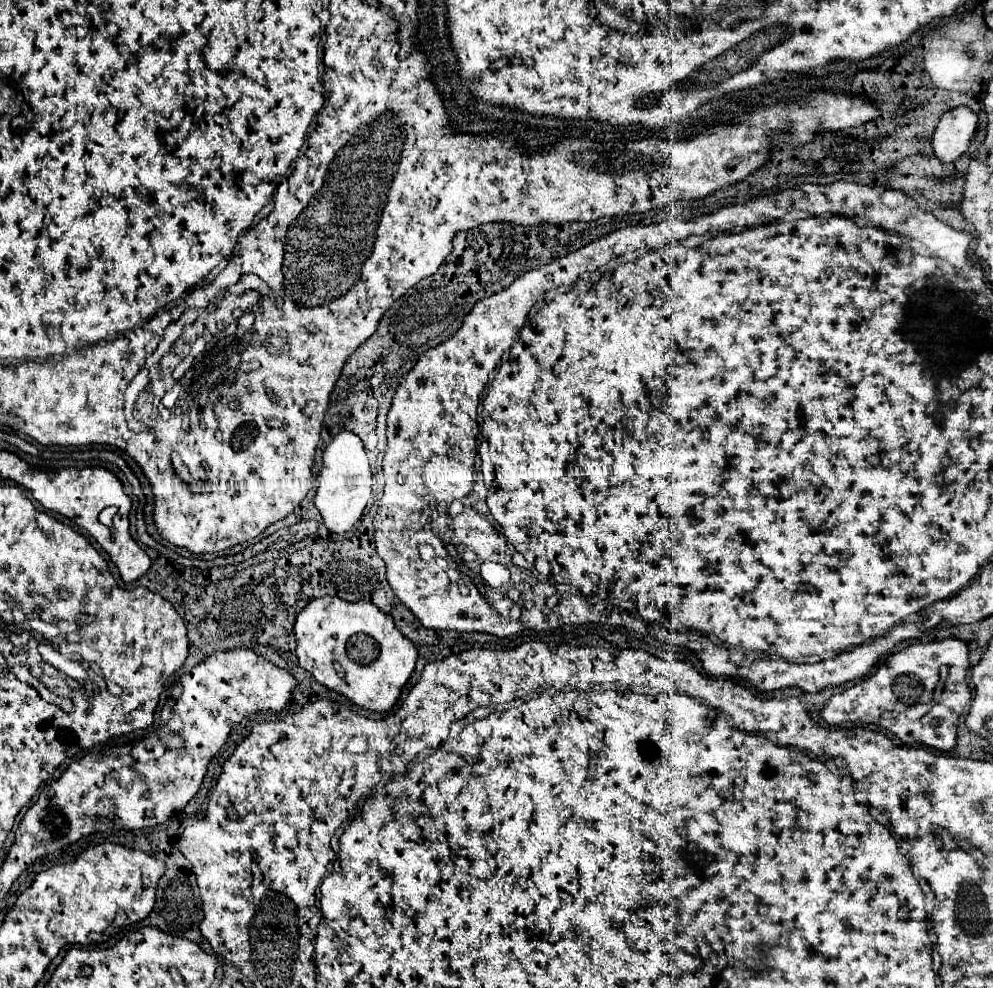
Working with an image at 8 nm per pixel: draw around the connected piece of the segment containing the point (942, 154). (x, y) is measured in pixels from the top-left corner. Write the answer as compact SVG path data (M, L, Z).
M957 107L941 115L933 133L933 153L941 163L953 163L967 149L977 129L977 115L969 107Z

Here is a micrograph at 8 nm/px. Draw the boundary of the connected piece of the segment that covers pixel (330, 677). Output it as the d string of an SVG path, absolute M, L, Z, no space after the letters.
M335 597L315 599L297 615L293 633L297 639L295 653L297 653L299 665L305 671L309 671L317 683L351 699L355 705L367 711L391 711L401 697L403 685L409 681L409 677L415 671L417 647L405 635L401 635L391 615L379 611L373 603L367 603L367 601L349 603Z

